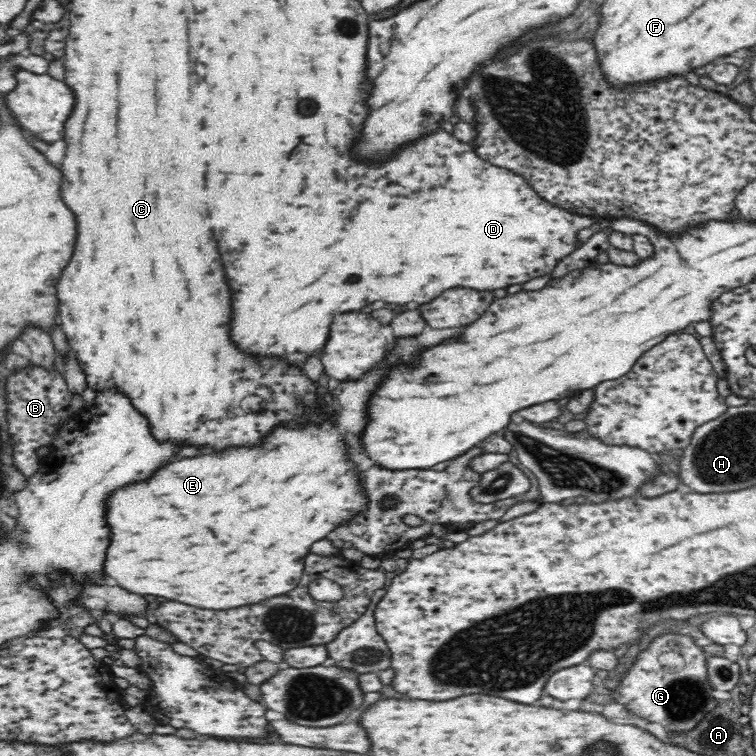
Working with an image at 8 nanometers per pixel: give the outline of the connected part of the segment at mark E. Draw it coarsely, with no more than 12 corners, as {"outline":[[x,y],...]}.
{"outline":[[320,424],[184,458],[108,502],[106,576],[210,610],[294,590],[367,511]]}

